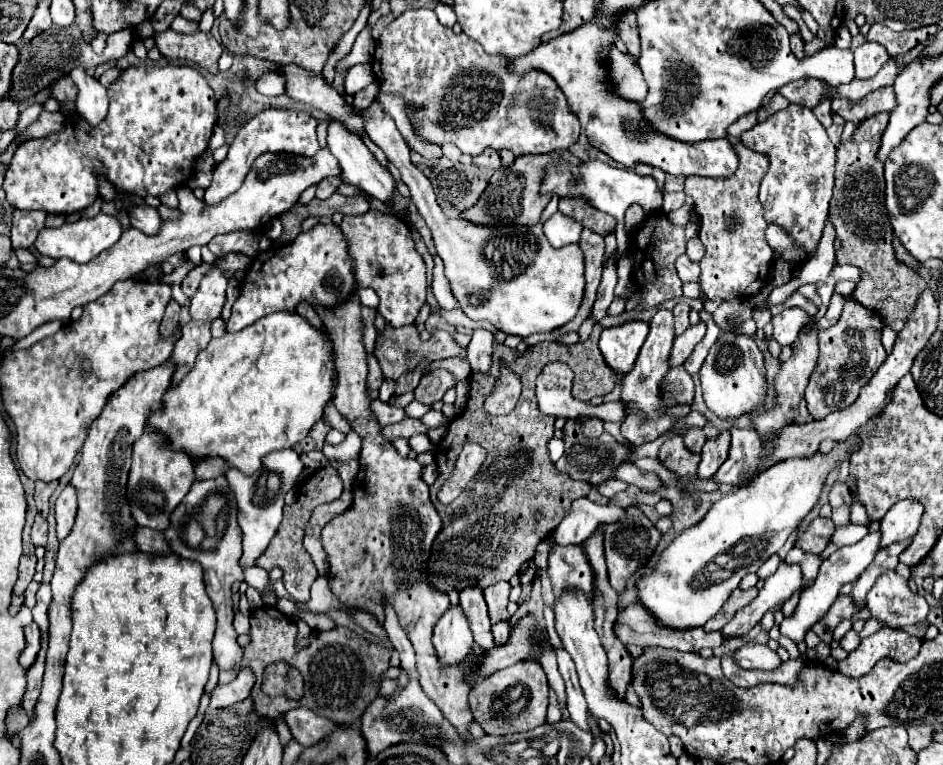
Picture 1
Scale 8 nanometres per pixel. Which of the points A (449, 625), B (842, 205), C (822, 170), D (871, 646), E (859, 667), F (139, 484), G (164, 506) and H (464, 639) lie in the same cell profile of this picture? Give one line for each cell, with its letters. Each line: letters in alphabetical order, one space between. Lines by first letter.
A H
B
C
D E
F G

